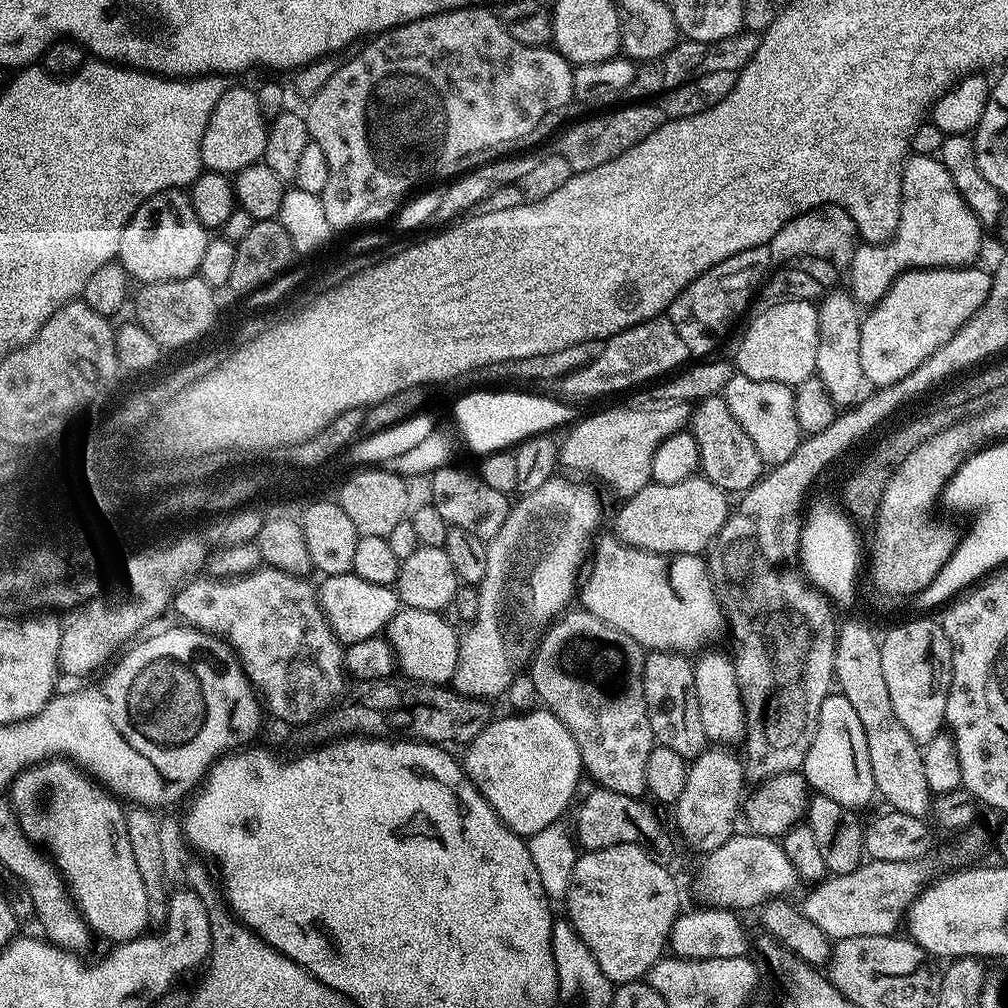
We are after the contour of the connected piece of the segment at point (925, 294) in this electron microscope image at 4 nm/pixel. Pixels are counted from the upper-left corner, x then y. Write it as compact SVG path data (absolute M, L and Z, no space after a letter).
M965 266L963 268L922 268L911 272L904 272L889 290L883 299L879 301L860 321L862 326L862 343L858 345L858 358L862 362L862 374L868 379L869 385L876 388L885 388L918 370L922 362L938 350L950 338L954 338L963 324L976 313L986 302L992 285L992 272L976 268L977 266Z

